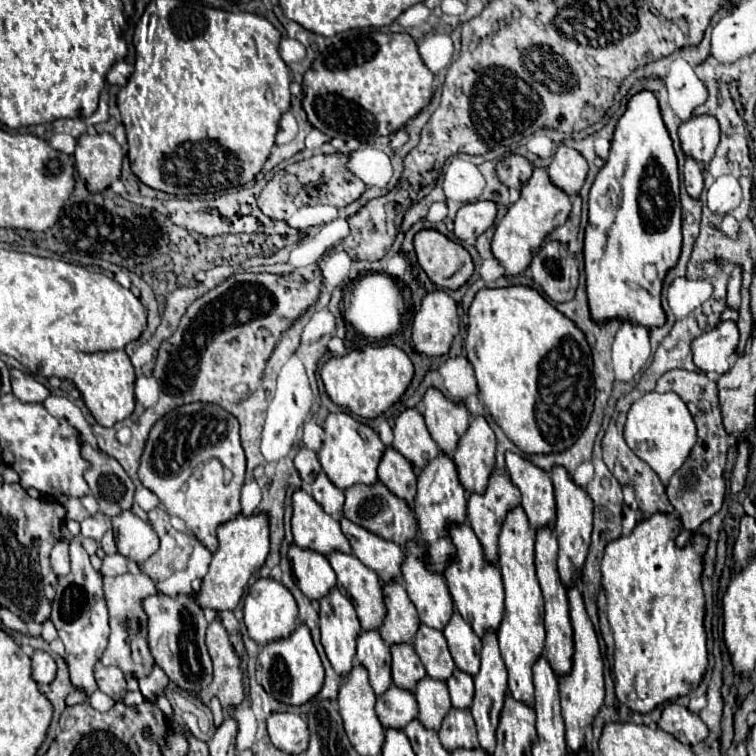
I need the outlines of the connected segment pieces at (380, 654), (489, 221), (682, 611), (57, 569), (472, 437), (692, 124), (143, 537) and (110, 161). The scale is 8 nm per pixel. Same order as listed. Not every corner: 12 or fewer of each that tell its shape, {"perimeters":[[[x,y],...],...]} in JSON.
{"perimeters":[[[361,630],[357,658],[375,694],[391,686],[389,644],[377,630]],[[491,200],[463,204],[453,234],[471,240],[493,226],[497,206]],[[673,514],[607,544],[615,696],[641,714],[707,668],[701,556]],[[59,540],[51,552],[51,568],[65,576],[69,568],[69,542]],[[483,416],[453,450],[463,488],[483,492],[495,468],[495,432]],[[709,114],[679,126],[687,158],[707,166],[719,144],[719,122]],[[133,512],[111,518],[117,552],[143,564],[157,532]],[[107,132],[81,134],[73,156],[89,192],[121,174],[123,150]]]}

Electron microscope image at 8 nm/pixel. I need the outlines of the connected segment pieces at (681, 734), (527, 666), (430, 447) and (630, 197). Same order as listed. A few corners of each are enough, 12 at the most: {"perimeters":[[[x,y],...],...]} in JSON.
{"perimeters":[[[675,702],[665,706],[659,726],[689,746],[705,740],[707,726]],[[525,510],[499,534],[505,614],[497,630],[509,692],[533,706],[545,644],[543,594]],[[417,408],[403,410],[393,426],[393,448],[423,468],[435,452]],[[655,94],[629,98],[589,192],[593,320],[665,322],[677,158]]]}

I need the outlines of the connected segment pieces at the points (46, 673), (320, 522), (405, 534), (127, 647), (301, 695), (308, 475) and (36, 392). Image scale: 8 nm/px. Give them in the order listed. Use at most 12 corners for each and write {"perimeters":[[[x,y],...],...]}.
{"perimeters":[[[35,650],[31,658],[33,680],[49,684],[55,678],[55,660]],[[303,488],[291,496],[295,544],[351,552],[339,522]],[[383,482],[345,490],[351,522],[403,546],[419,534],[413,508]],[[143,572],[103,576],[109,644],[101,662],[145,678],[155,658]],[[309,628],[265,644],[257,682],[305,704],[323,686]],[[305,446],[295,456],[301,480],[311,484],[321,472],[317,454]],[[11,370],[13,394],[23,402],[43,402],[49,390],[21,370]]]}

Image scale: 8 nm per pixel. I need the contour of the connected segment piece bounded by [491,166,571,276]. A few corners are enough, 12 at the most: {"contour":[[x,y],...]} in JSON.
{"contour":[[543,166],[495,228],[505,274],[521,274],[571,212]]}

